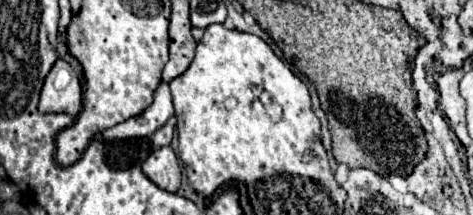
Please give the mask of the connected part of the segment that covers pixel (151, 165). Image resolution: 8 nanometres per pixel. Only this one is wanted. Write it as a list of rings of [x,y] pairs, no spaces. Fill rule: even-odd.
[[[170,146],[154,150],[142,164],[142,172],[166,192],[176,192],[180,188],[180,164]]]

